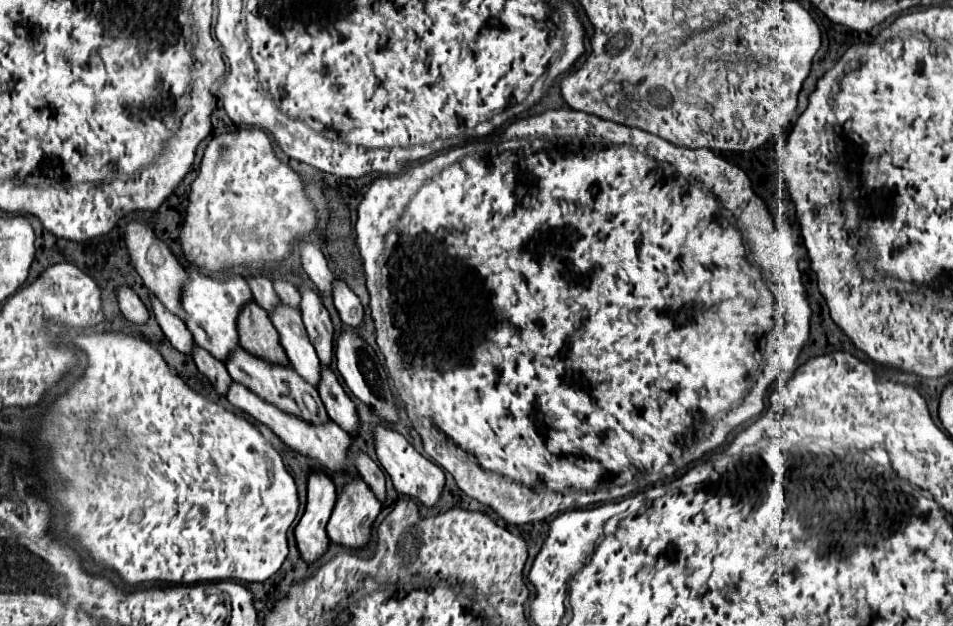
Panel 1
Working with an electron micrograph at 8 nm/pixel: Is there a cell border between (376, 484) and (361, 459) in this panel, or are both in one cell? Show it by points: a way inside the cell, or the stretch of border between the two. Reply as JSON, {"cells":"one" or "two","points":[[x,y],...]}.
{"cells":"one","points":[[367,472]]}

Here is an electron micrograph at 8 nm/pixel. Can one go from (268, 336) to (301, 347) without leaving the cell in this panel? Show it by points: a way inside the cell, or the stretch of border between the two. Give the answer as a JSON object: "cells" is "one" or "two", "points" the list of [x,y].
{"cells":"two","points":[[270,316],[272,325],[274,325],[279,333],[280,343],[286,352],[289,364]]}

